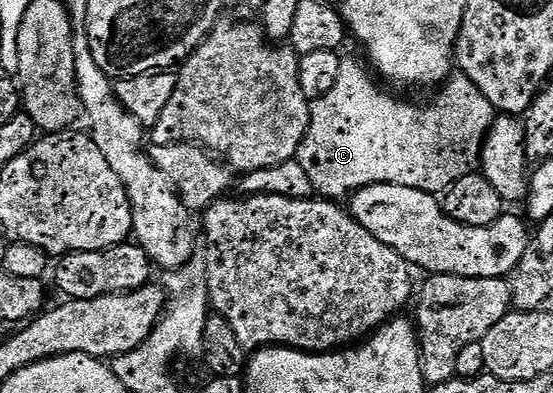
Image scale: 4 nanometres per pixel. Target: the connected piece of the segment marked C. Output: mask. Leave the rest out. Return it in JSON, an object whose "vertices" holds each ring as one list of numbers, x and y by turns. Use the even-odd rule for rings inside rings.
{"vertices":[[348,59,341,60,338,83,334,83,326,95,311,102,308,130,294,161,300,164,305,179,312,184,313,194,324,199,344,199,367,185,397,185,440,195,477,168,484,135,490,131,498,114,490,99,486,99,486,95,482,95,482,91,470,83,467,75,453,72,443,82,439,90,441,93,429,105,415,105,412,101,399,101,394,94,379,89,376,86,377,78,361,65]]}

